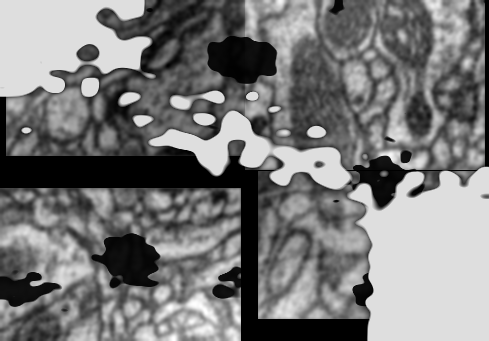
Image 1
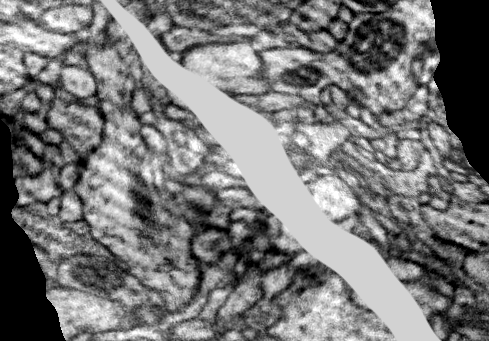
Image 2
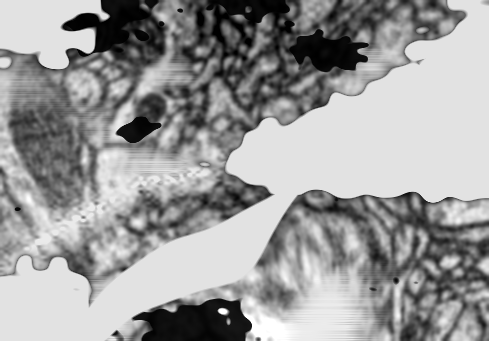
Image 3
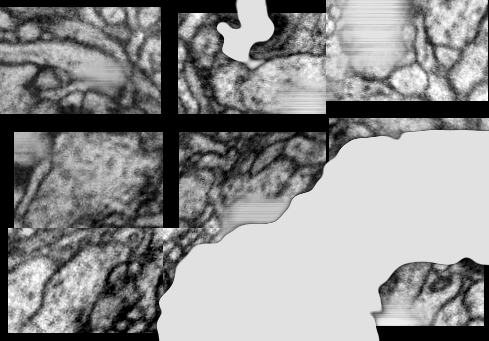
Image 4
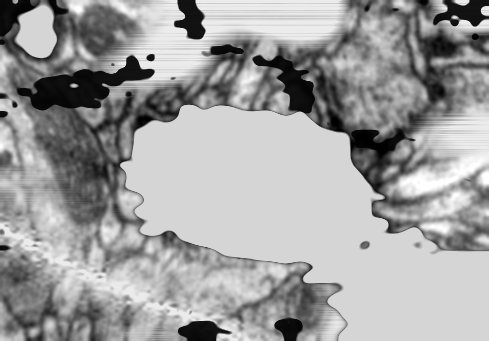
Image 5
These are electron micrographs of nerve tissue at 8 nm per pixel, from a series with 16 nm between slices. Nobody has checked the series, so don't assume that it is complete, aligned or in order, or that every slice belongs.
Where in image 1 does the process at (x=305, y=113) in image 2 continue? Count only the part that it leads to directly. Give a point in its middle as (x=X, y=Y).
(x=459, y=128)

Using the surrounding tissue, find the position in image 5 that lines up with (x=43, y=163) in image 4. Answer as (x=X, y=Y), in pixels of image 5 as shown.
(x=422, y=68)

